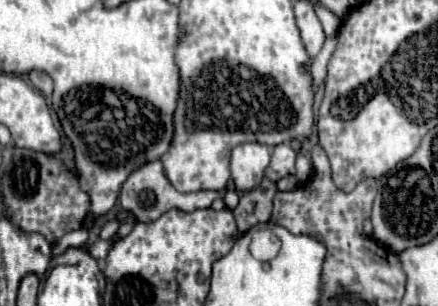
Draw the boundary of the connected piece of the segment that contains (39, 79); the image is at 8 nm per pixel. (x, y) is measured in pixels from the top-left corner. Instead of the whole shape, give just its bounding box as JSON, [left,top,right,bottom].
[28,71,52,97]

